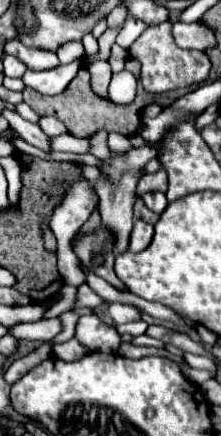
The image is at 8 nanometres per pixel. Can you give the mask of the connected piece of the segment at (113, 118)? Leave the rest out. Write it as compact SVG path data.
M82 67L78 71L78 75L70 81L70 85L60 93L60 95L54 95L54 97L48 97L48 95L42 95L30 87L26 87L24 91L24 103L28 103L38 115L52 115L52 117L58 117L70 135L74 137L90 137L102 129L106 131L116 131L116 133L122 133L122 135L134 135L138 131L138 121L142 117L142 109L152 103L152 101L158 101L162 107L168 107L172 105L184 91L168 91L168 93L162 93L162 95L150 95L146 93L144 89L138 89L138 95L132 103L128 105L118 105L110 99L104 99L100 95L96 95L90 87L90 73L86 67Z

